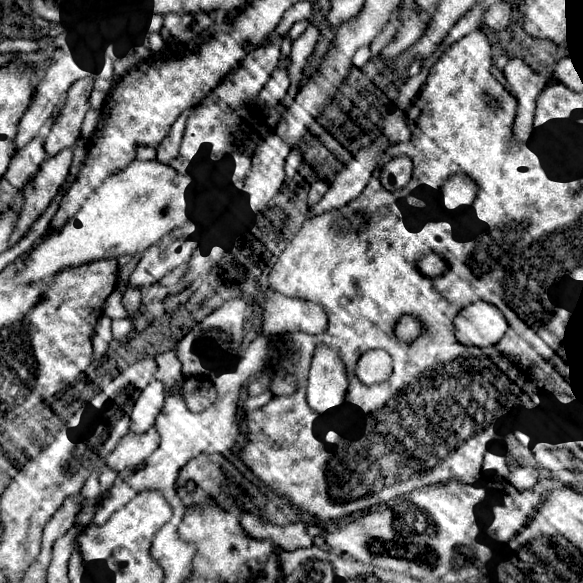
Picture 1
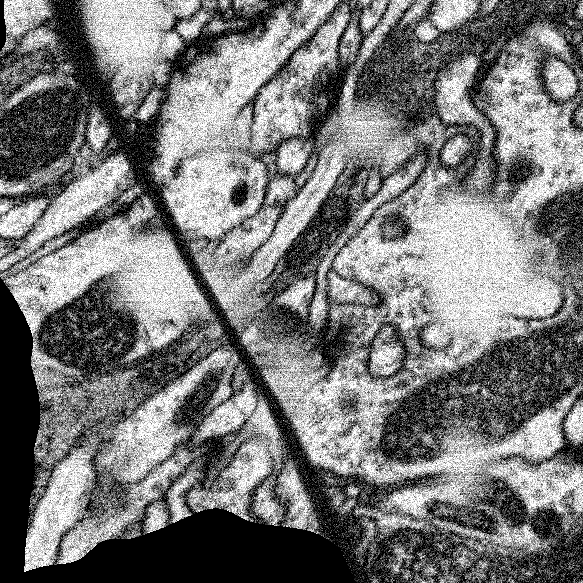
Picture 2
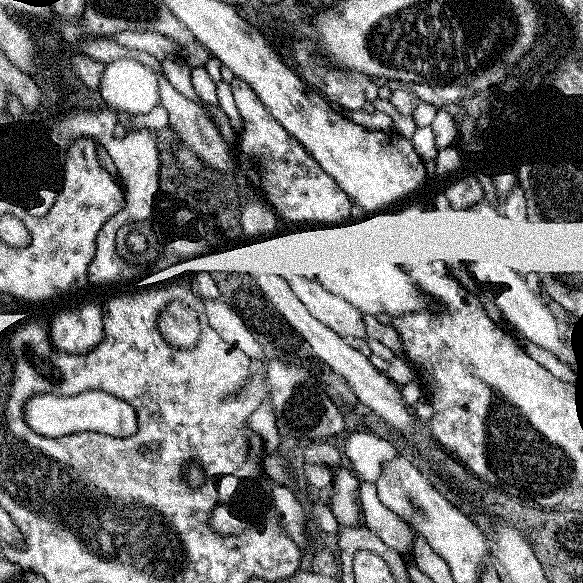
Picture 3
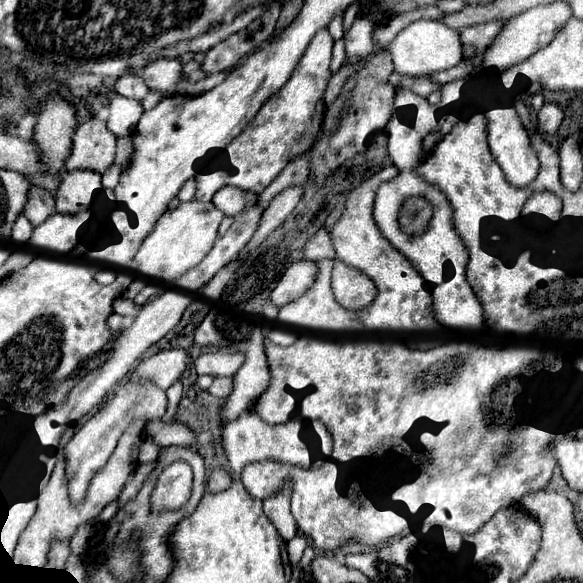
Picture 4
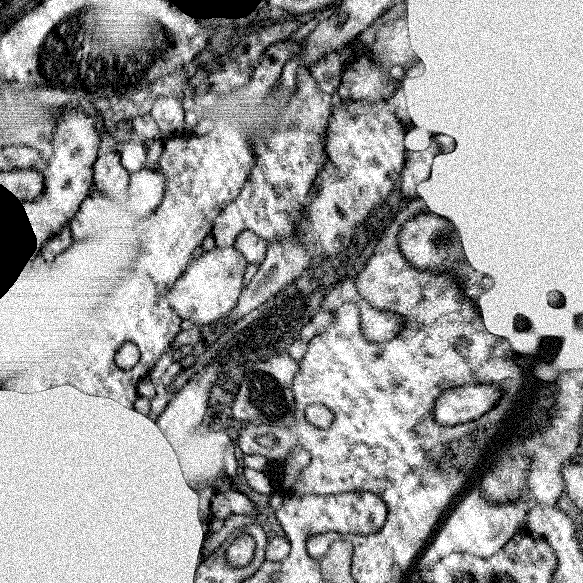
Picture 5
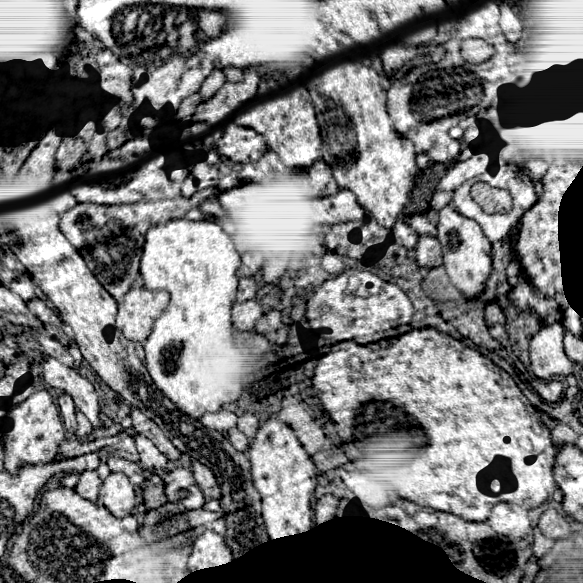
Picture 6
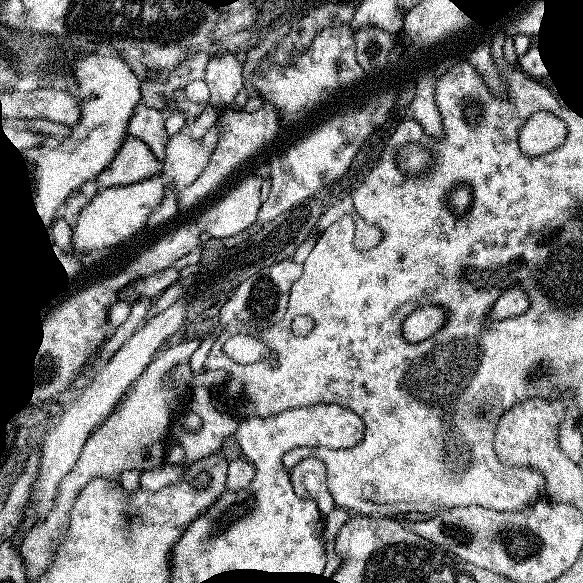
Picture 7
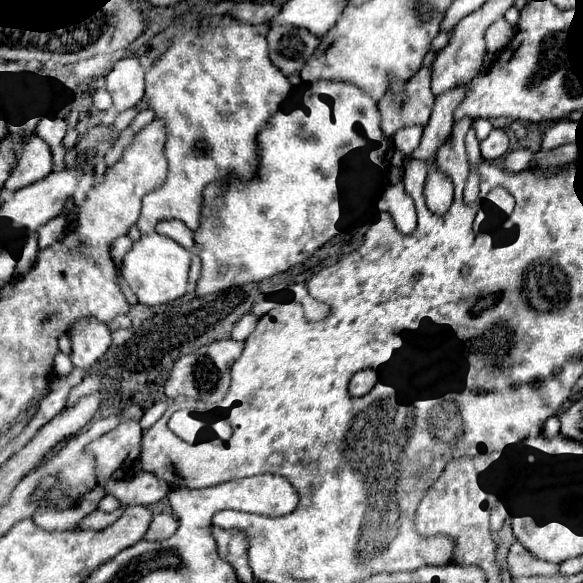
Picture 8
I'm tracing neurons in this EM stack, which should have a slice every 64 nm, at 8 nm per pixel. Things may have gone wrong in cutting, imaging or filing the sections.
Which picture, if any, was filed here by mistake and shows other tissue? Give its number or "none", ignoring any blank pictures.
6

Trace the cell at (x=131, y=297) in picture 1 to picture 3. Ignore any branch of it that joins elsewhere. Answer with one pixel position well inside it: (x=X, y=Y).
(x=379, y=350)

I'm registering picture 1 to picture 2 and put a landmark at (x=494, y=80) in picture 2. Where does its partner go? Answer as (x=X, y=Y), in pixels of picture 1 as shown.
(x=424, y=104)

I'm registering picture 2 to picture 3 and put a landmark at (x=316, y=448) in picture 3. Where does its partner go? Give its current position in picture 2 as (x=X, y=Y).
(x=267, y=356)

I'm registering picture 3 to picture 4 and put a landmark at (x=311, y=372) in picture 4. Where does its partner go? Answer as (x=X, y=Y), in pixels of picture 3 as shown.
(x=226, y=461)

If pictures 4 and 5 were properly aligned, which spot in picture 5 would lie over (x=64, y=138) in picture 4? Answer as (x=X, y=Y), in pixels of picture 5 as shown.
(x=84, y=168)

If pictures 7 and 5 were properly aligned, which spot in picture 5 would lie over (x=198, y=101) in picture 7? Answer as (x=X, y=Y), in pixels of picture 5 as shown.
(x=149, y=138)

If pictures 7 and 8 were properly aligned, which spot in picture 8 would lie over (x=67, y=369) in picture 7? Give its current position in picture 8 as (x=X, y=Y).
(x=13, y=416)

